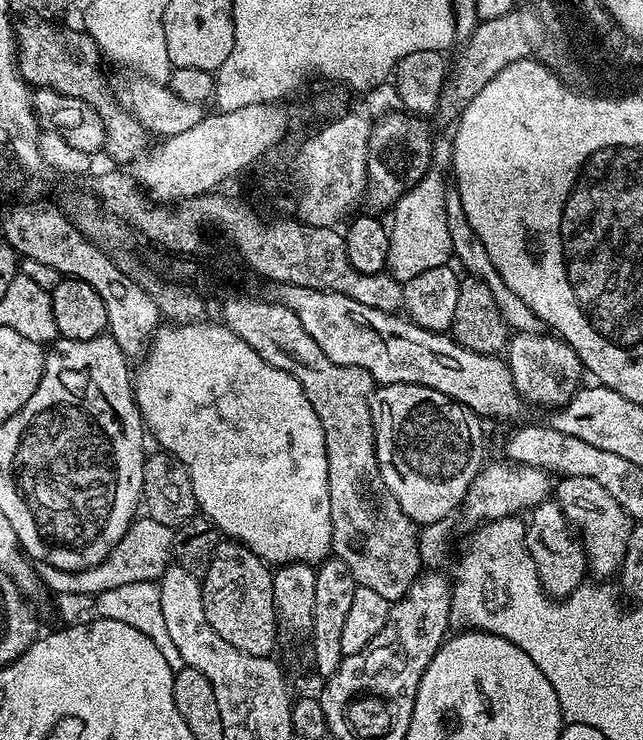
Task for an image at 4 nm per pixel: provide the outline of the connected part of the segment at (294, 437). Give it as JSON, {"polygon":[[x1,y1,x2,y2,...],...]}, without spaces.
{"polygon":[[175,322,169,323,163,330,157,331,153,341,148,346,146,353,146,361,148,364,144,364,140,368,140,376,138,372,138,379,134,384,134,391,136,394,136,402,140,405,140,417,146,422,146,432,149,437,156,436,157,445,162,446,163,451,171,452,174,458,178,458,182,462,182,466,186,466,186,470,190,474,190,482,194,486,196,491,196,507,202,510,202,515,206,517,209,522,221,532,226,534,229,541,237,544,245,544,247,548,252,549,254,554,258,554,260,559,269,566,279,566,281,564,295,564,304,563,311,564,313,566,319,565,321,561,325,559,332,552,332,527,330,526,330,486,326,482,326,469,324,466,324,435,322,430,318,427,318,421,316,419,316,411,314,406,308,404,308,400,303,396,300,391,300,384,292,378,289,372,278,372,274,366,269,364,262,364,258,357,253,352,244,347,241,340,236,339,236,335,229,332,228,327,223,322,216,322,216,324,204,324,205,322,193,322,190,324,177,324]]}

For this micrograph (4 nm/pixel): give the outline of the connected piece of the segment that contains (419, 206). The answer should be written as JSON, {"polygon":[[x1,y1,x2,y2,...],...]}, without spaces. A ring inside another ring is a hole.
{"polygon":[[421,175,390,212,392,224,390,220,387,271,401,282,414,278,417,274,423,274,426,270,434,270,434,266,448,264,453,255,450,233,447,229,446,208,443,204,446,184,432,175]]}

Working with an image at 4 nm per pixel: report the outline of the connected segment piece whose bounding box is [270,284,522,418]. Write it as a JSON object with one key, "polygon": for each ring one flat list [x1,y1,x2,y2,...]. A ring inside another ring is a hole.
{"polygon":[[277,284,271,289,271,299,277,304,284,304,294,314,298,314,298,322,302,322,302,330,322,346,322,354,330,358,330,362,338,362,342,366,354,366,366,370,372,375,377,385,385,384,417,384,430,390,438,390,446,394,454,402,466,406,481,418,487,416,516,416,522,407,522,401,516,395,516,387,507,363,499,355,487,356,474,350,466,350,451,335,442,332,431,332,400,314,374,310,374,306,362,306,362,302,354,302,354,298,346,298,337,292,323,292,293,284]]}

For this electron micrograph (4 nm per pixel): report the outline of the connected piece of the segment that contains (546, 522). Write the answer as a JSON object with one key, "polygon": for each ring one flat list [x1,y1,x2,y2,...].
{"polygon":[[555,498,543,500,537,508,531,509,526,516,524,545,534,558,534,566,538,570,540,585,553,598,563,598,585,583,589,575,588,556,584,545,571,522,566,518,562,506]]}

